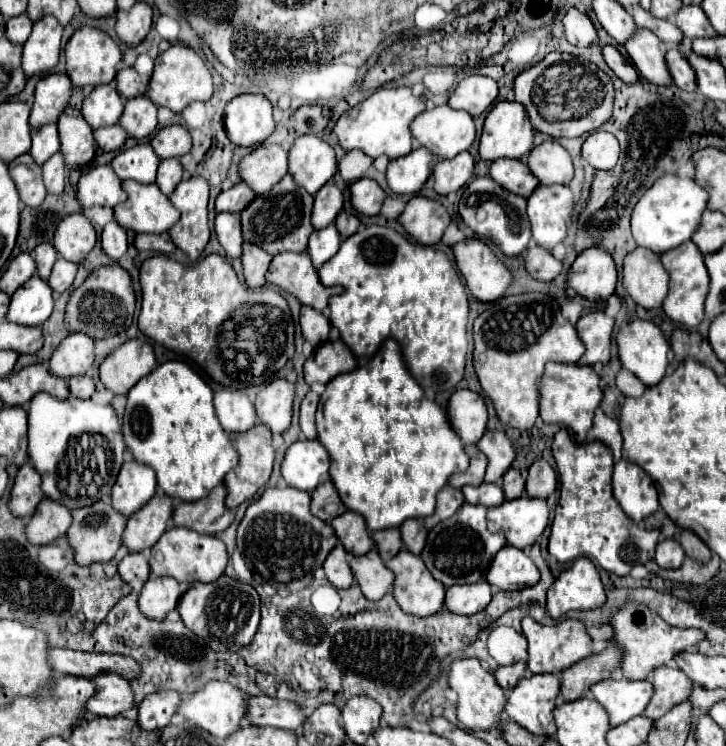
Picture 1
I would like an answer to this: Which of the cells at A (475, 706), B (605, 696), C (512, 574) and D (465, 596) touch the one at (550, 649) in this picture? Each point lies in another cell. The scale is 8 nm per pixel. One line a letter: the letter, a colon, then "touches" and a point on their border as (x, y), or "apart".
A: apart
B: apart
C: apart
D: apart

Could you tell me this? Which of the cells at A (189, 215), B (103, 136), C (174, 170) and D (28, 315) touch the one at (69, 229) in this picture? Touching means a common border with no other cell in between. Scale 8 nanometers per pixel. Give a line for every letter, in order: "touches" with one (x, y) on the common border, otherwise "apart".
A: apart
B: apart
C: apart
D: apart

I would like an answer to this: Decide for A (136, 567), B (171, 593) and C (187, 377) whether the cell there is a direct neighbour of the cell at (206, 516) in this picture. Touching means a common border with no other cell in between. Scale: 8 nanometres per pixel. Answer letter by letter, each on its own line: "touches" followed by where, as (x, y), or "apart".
A: apart
B: apart
C: touches (199, 498)

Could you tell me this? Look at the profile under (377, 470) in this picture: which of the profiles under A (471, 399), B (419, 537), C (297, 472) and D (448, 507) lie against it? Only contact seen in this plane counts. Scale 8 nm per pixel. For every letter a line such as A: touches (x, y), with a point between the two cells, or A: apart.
A: touches (452, 426)
B: touches (410, 518)
C: touches (328, 454)
D: touches (435, 500)

